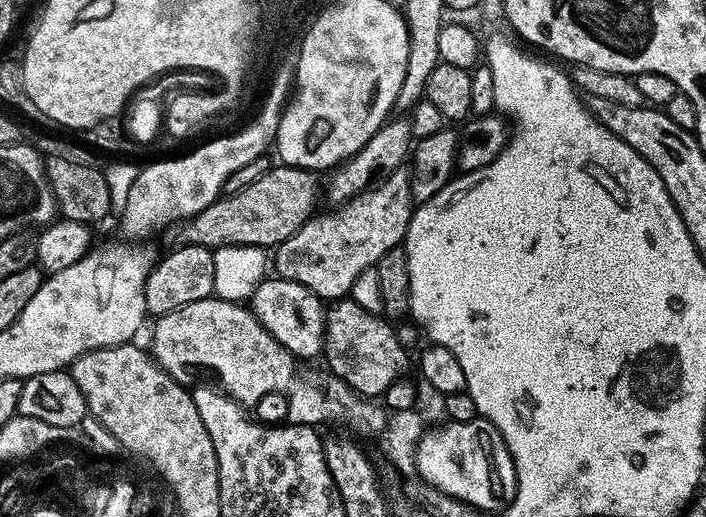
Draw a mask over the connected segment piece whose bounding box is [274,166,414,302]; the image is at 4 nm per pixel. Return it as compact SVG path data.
M407 167L395 168L375 186L363 190L351 200L352 240L344 232L346 226L341 208L340 214L328 210L324 212L325 216L313 215L292 237L274 248L275 275L290 282L301 283L324 302L335 302L347 297L358 274L368 268L375 268L386 251L401 245L407 237L414 211L408 173Z

